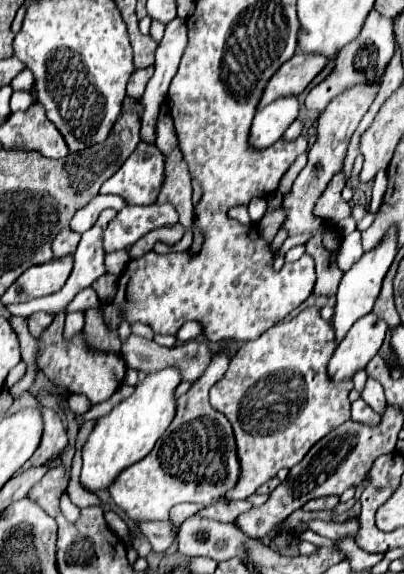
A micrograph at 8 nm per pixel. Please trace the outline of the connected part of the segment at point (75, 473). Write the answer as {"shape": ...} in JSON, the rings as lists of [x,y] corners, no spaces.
{"shape":[[[75,451],[75,457],[73,457],[71,465],[69,485],[67,488],[71,501],[79,508],[101,506],[100,498],[95,493],[84,490],[81,486],[79,481],[80,473],[81,451]]]}

